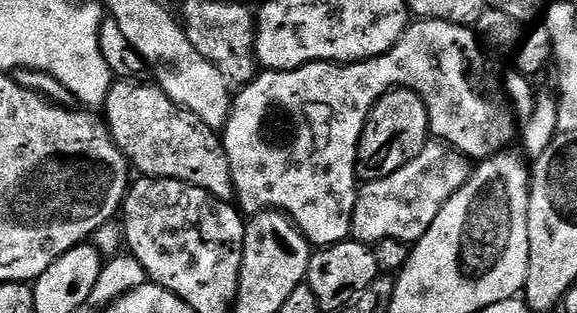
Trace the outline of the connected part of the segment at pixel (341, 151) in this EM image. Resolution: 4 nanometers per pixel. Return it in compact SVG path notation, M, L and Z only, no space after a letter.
M420 20L407 25L405 34L395 43L385 54L374 56L372 60L359 60L356 64L306 64L300 68L294 68L288 72L268 72L260 71L250 84L242 85L238 89L237 95L234 97L231 112L228 115L227 124L221 131L221 139L223 141L223 149L229 158L229 170L233 178L233 186L235 187L235 200L238 207L244 213L254 214L257 212L265 212L274 210L283 212L291 221L297 225L300 232L308 240L312 246L330 246L339 244L343 240L351 236L351 208L355 204L355 193L357 191L357 181L355 178L355 155L359 149L359 139L363 133L363 127L367 121L367 115L371 112L371 107L378 102L387 92L393 91L394 88L408 88L416 92L423 99L427 107L429 122L431 123L431 136L436 141L444 144L450 144L462 154L470 158L472 161L478 162L485 160L489 156L496 156L497 153L504 151L508 146L516 143L517 137L521 132L521 125L530 117L531 111L535 106L537 97L536 90L531 89L532 81L528 77L523 76L520 72L514 70L506 70L502 72L494 59L486 60L483 57L484 49L481 47L480 41L477 39L476 33L470 27L462 24L450 24L449 22L441 22L440 20Z

